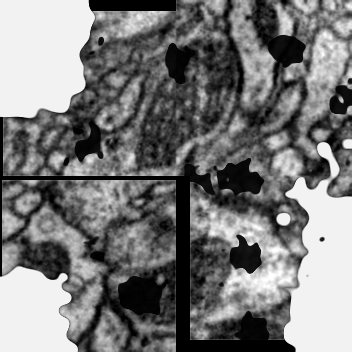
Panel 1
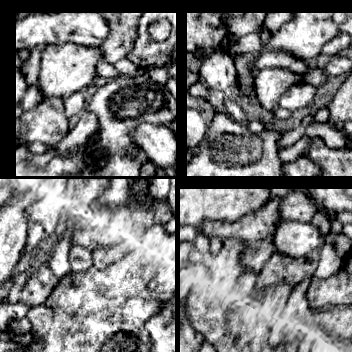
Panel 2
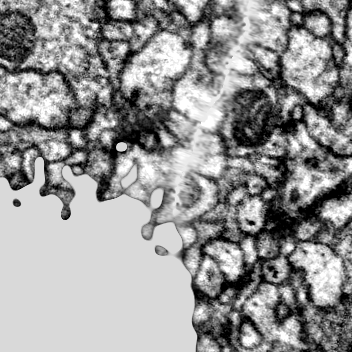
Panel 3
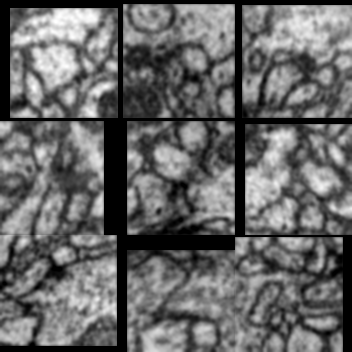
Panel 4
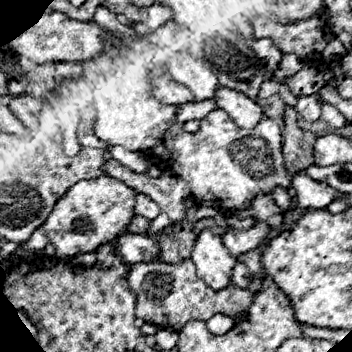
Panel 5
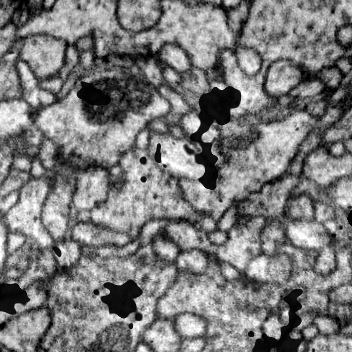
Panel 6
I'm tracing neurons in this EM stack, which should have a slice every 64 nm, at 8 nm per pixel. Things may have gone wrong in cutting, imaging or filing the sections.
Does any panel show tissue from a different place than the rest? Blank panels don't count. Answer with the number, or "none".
1

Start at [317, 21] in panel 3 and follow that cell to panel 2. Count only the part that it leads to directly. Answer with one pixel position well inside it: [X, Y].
[31, 68]

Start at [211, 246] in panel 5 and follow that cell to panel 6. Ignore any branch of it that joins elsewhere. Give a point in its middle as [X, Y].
[308, 235]

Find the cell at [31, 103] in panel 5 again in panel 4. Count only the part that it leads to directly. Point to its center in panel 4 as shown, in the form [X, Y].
[23, 285]

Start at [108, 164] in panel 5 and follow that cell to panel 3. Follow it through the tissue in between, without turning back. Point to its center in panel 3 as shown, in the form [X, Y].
[98, 161]

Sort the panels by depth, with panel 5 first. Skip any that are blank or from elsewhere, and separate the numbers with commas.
5, 3, 2, 4, 6

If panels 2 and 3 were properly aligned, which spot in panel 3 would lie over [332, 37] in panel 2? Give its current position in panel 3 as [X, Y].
[255, 331]

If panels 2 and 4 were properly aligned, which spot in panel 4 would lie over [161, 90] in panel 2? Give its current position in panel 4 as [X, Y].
[154, 91]

